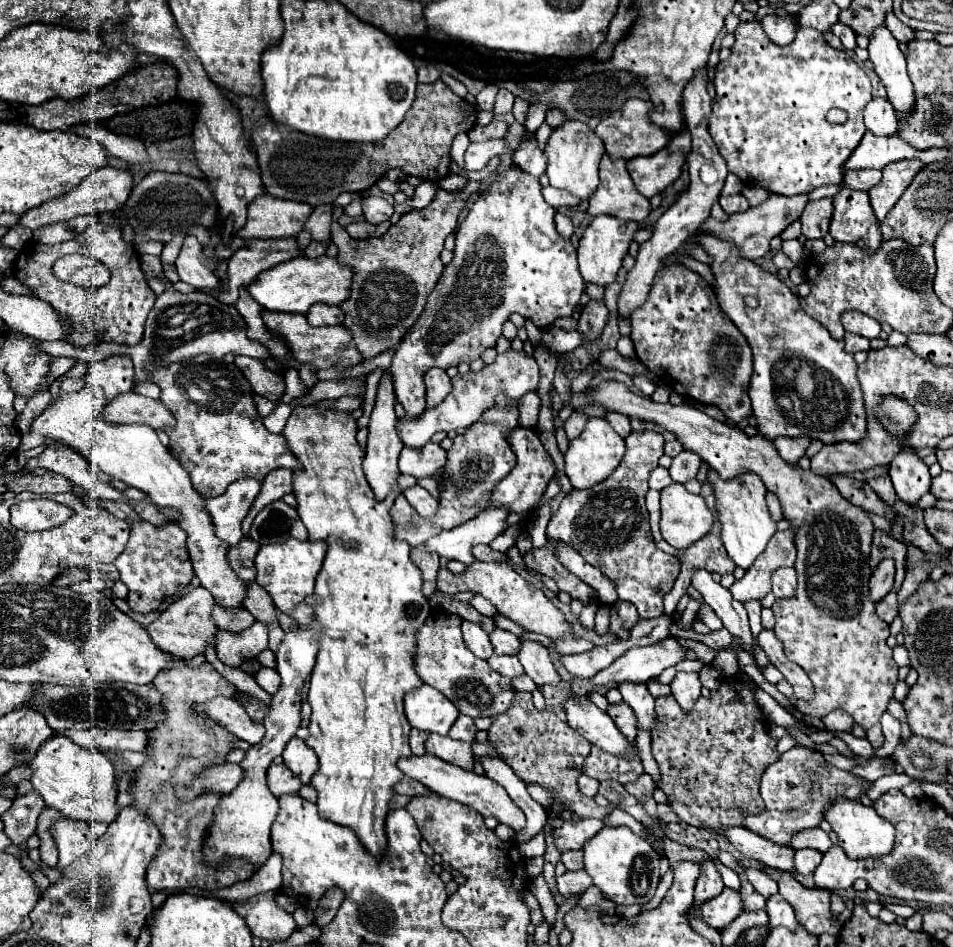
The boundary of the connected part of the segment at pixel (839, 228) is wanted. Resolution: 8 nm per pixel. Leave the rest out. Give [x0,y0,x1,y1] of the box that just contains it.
[830,186,882,250]

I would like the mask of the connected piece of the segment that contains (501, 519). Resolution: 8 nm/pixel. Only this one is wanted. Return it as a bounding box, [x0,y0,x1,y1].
[424,508,508,566]

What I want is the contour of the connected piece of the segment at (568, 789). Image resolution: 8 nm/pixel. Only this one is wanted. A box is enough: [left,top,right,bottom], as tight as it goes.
[488,692,612,820]

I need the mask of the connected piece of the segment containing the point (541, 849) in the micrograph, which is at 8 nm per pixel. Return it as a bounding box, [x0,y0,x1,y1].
[517,829,546,859]

